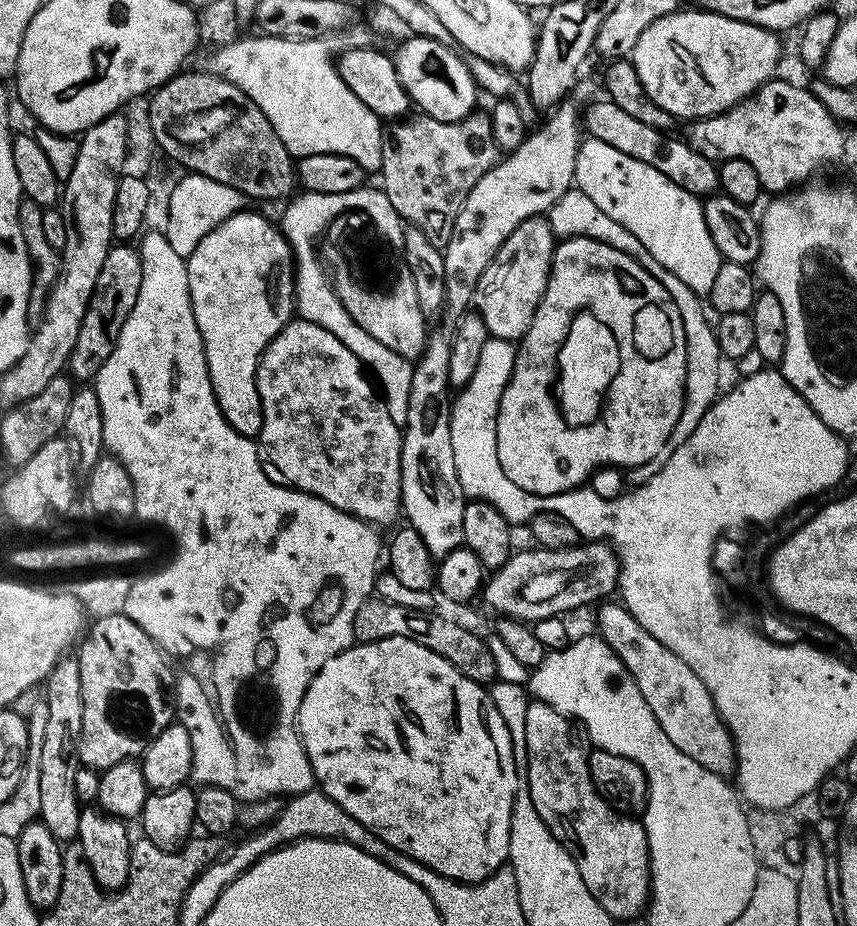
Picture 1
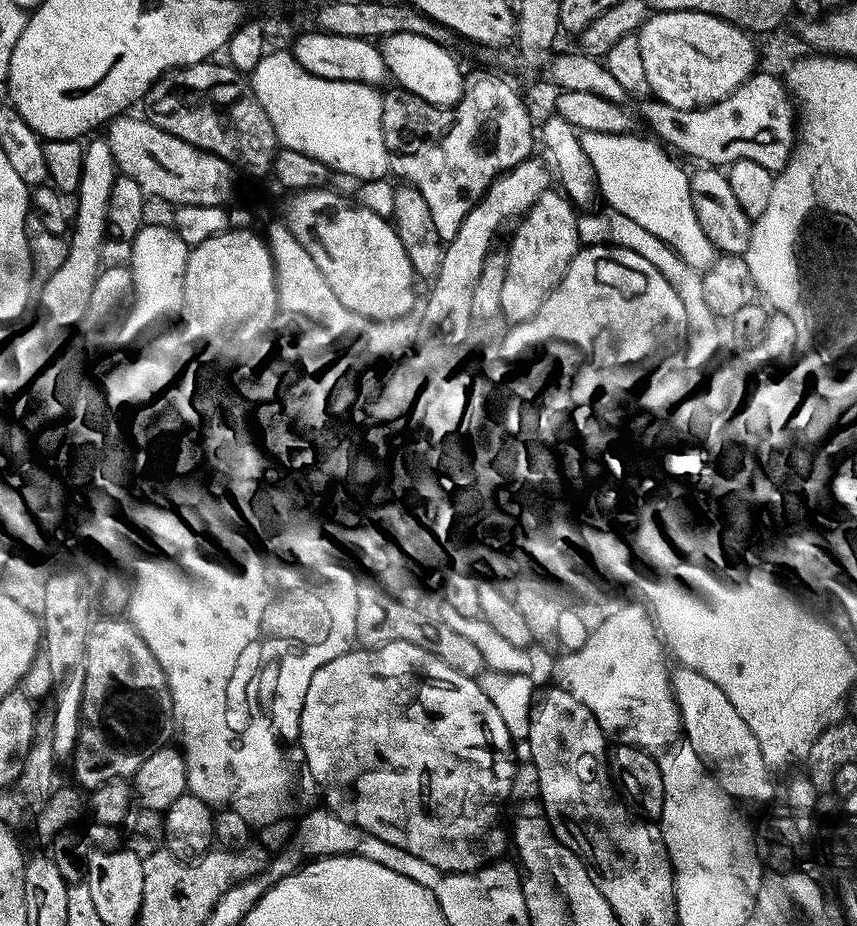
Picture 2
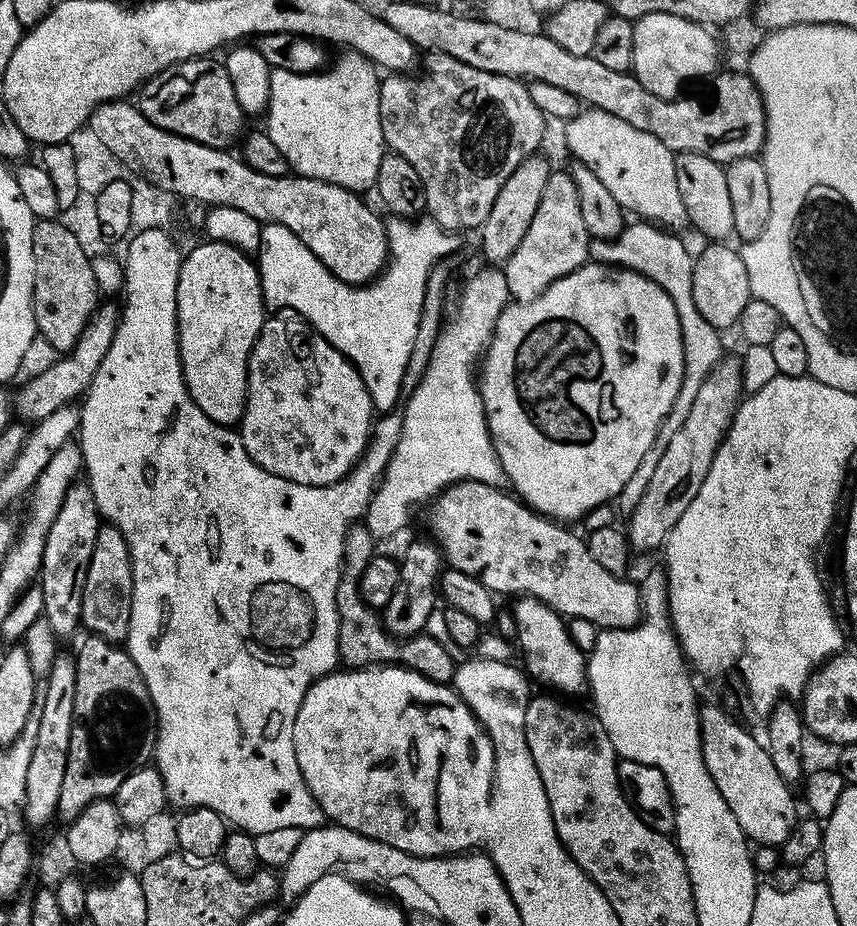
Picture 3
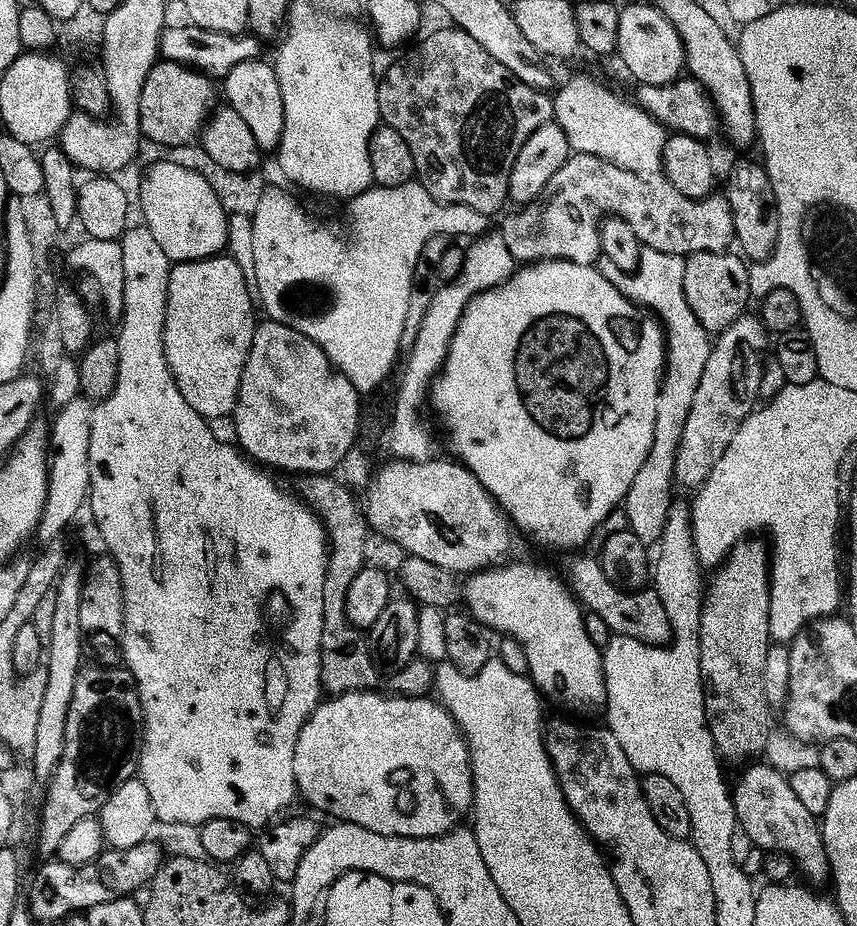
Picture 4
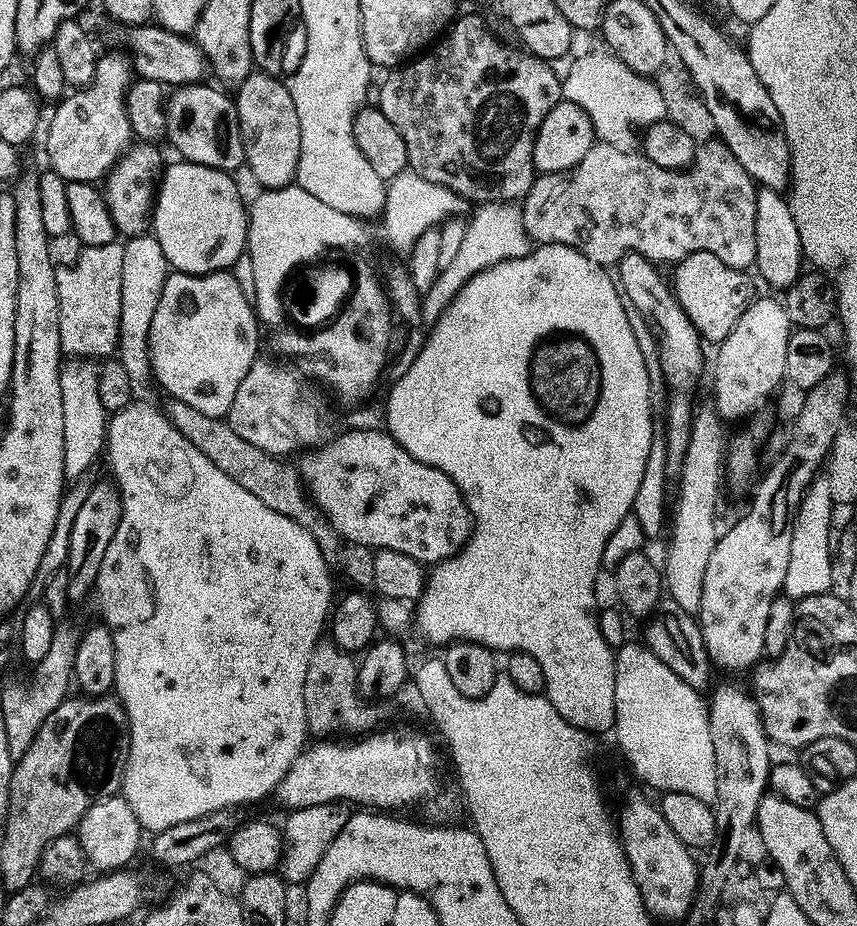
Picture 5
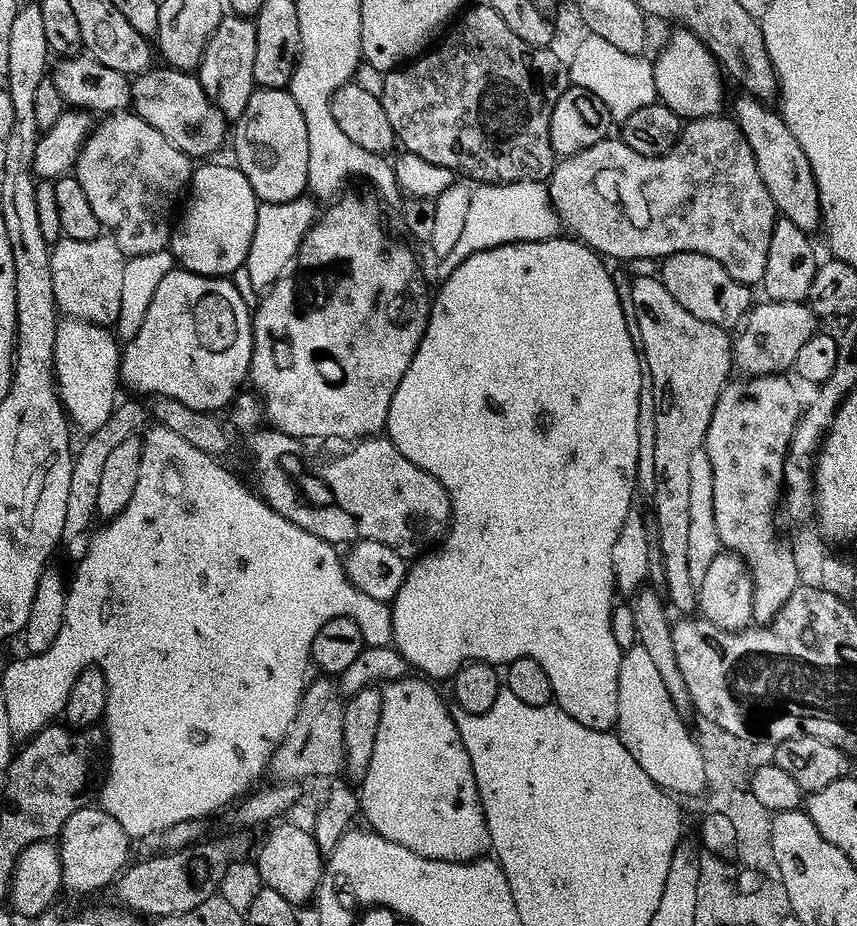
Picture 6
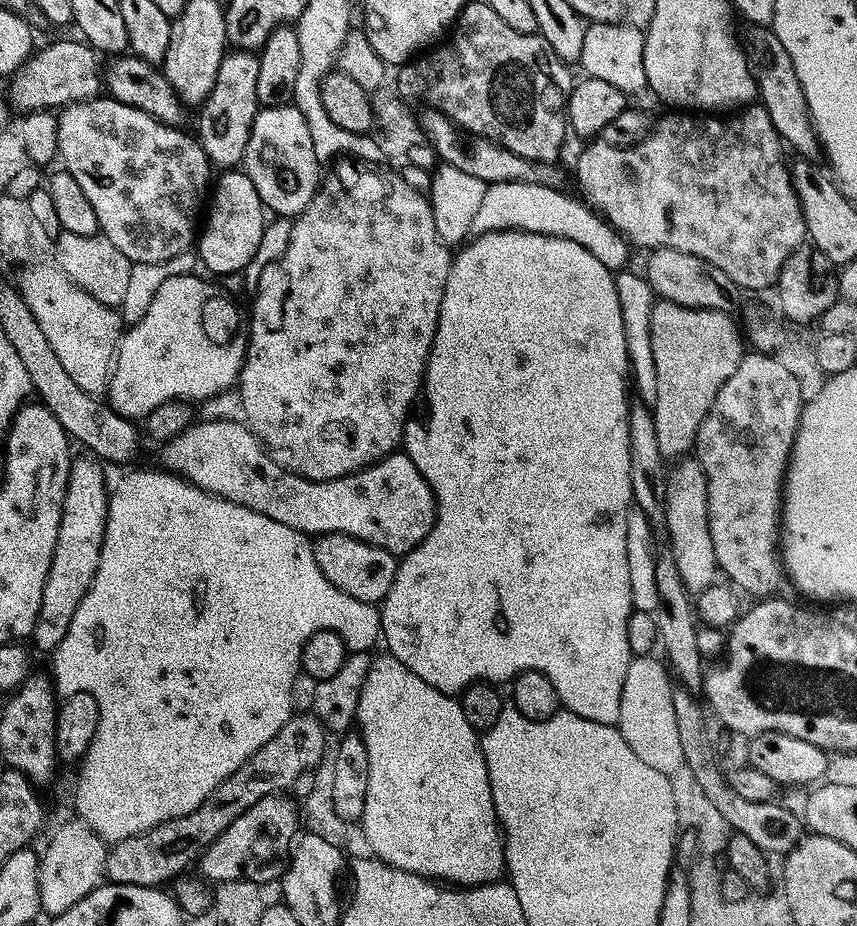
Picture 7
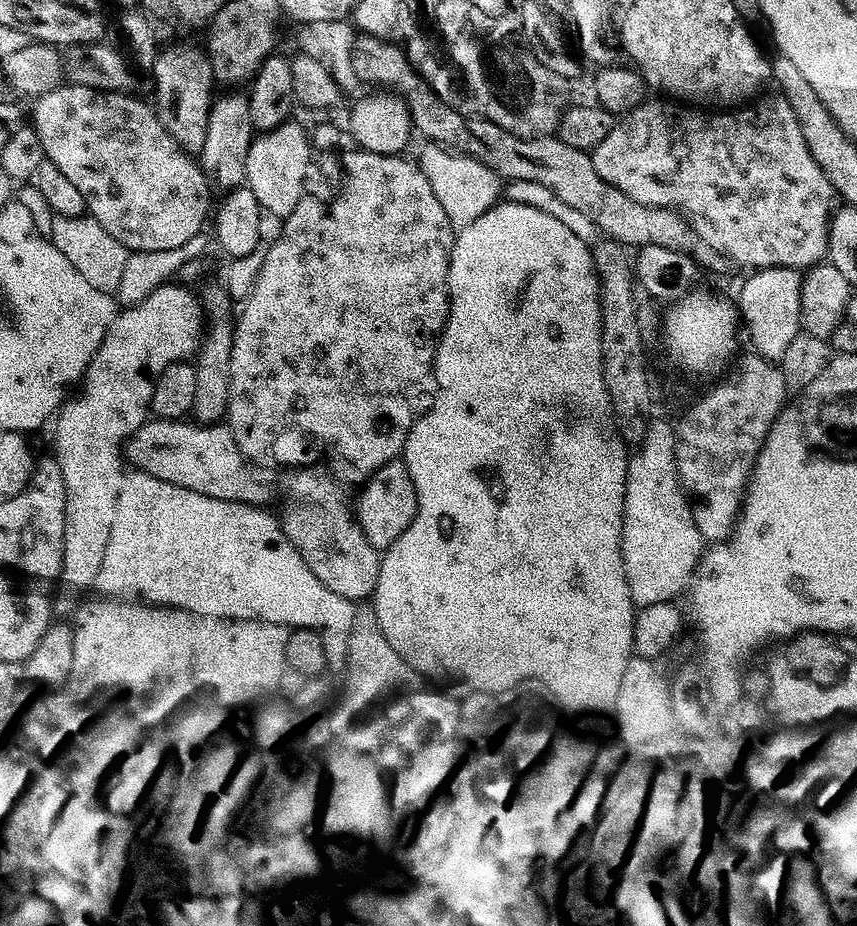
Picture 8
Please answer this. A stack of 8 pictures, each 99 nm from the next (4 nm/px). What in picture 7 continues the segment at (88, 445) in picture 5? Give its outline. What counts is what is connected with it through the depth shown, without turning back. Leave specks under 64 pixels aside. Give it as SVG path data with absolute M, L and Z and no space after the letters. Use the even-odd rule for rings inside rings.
M55 263L28 264L23 270L18 291L38 326L42 326L46 342L50 342L54 354L58 354L62 370L66 370L82 390L103 393L108 387L116 345L122 335L119 311L113 305L98 302L98 298L86 294L86 290L79 288Z

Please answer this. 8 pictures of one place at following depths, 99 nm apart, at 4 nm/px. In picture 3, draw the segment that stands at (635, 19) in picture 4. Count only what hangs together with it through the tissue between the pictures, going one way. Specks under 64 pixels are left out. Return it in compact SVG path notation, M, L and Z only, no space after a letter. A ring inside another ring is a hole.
M646 14L641 20L633 23L633 56L631 71L634 73L636 81L650 94L658 94L667 100L679 97L681 95L680 87L687 80L692 80L695 76L704 76L708 78L717 71L718 65L722 60L722 48L711 36L709 29L703 24L696 24L686 18L678 18L674 14Z

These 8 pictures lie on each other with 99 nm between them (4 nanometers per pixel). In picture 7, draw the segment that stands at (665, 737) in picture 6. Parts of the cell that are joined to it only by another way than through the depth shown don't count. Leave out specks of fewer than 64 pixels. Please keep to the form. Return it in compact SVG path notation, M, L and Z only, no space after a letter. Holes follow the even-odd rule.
M640 654L630 662L626 670L626 682L622 686L622 710L619 730L622 738L642 758L642 762L654 766L654 770L669 774L679 773L685 763L678 727L674 718L674 703L671 701L673 681L668 681L669 671L655 660L655 655Z

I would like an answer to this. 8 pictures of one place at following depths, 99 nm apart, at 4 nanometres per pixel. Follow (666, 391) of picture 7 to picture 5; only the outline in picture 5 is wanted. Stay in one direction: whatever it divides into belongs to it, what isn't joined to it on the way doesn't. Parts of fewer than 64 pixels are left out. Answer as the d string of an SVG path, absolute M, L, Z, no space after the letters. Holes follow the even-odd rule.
M636 252L628 253L621 258L618 265L621 274L619 289L634 312L634 307L636 307L635 315L637 317L640 315L639 319L647 325L651 335L656 337L656 343L659 345L660 364L664 371L664 382L670 392L672 388L672 405L668 408L668 422L664 424L664 438L666 473L669 477L674 478L679 475L680 468L684 465L686 450L692 434L694 403L692 404L691 398L685 395L704 368L705 345L702 343L698 330L690 322L690 318L686 318L669 281L665 277L663 280L656 268L659 267L645 256L640 256Z

